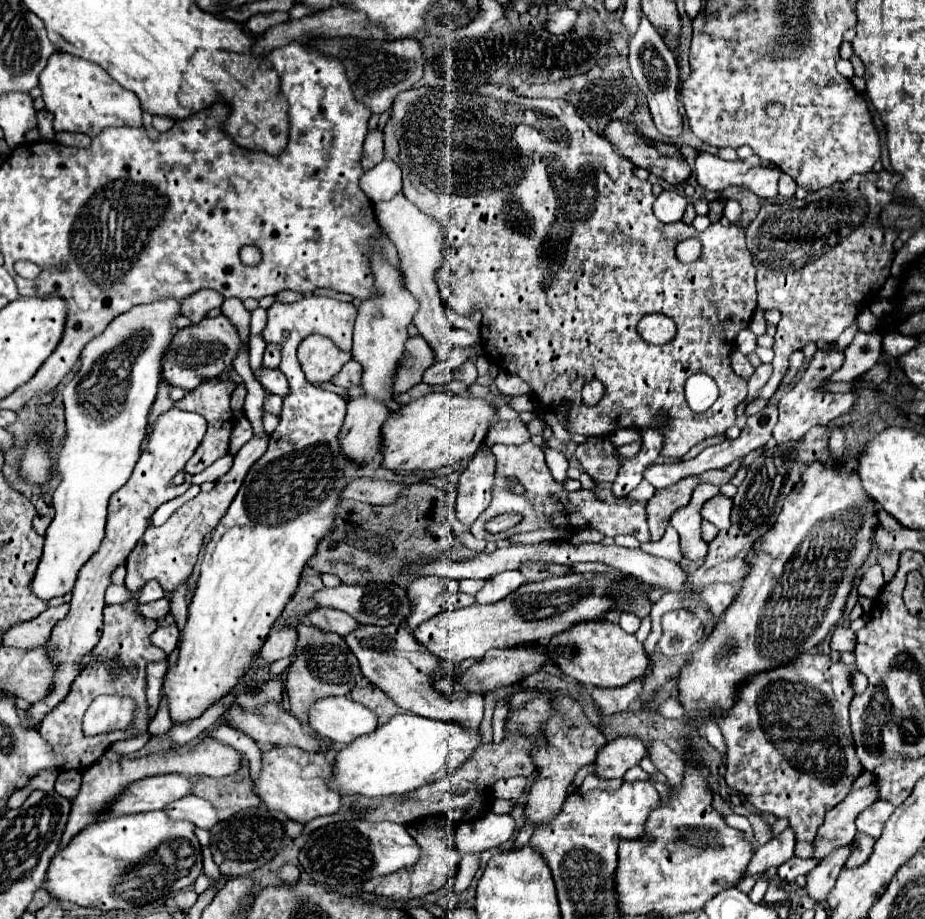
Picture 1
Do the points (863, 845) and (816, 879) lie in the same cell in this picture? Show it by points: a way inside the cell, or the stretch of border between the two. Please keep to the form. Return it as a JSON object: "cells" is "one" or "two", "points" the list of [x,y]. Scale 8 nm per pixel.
{"cells":"two","points":[[844,868],[846,861],[850,858],[850,855],[853,854],[852,842]]}

